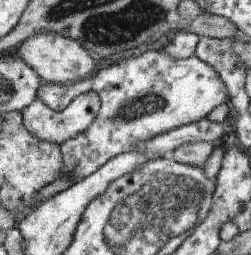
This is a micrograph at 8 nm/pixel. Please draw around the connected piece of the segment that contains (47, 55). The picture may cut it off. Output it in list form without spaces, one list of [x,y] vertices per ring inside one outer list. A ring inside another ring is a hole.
[[[49,32],[34,34],[33,37],[22,41],[21,47],[17,50],[18,56],[23,64],[33,68],[37,72],[37,76],[47,83],[74,83],[93,76],[97,72],[98,61],[94,59],[82,43],[75,39],[67,38],[66,35]]]

